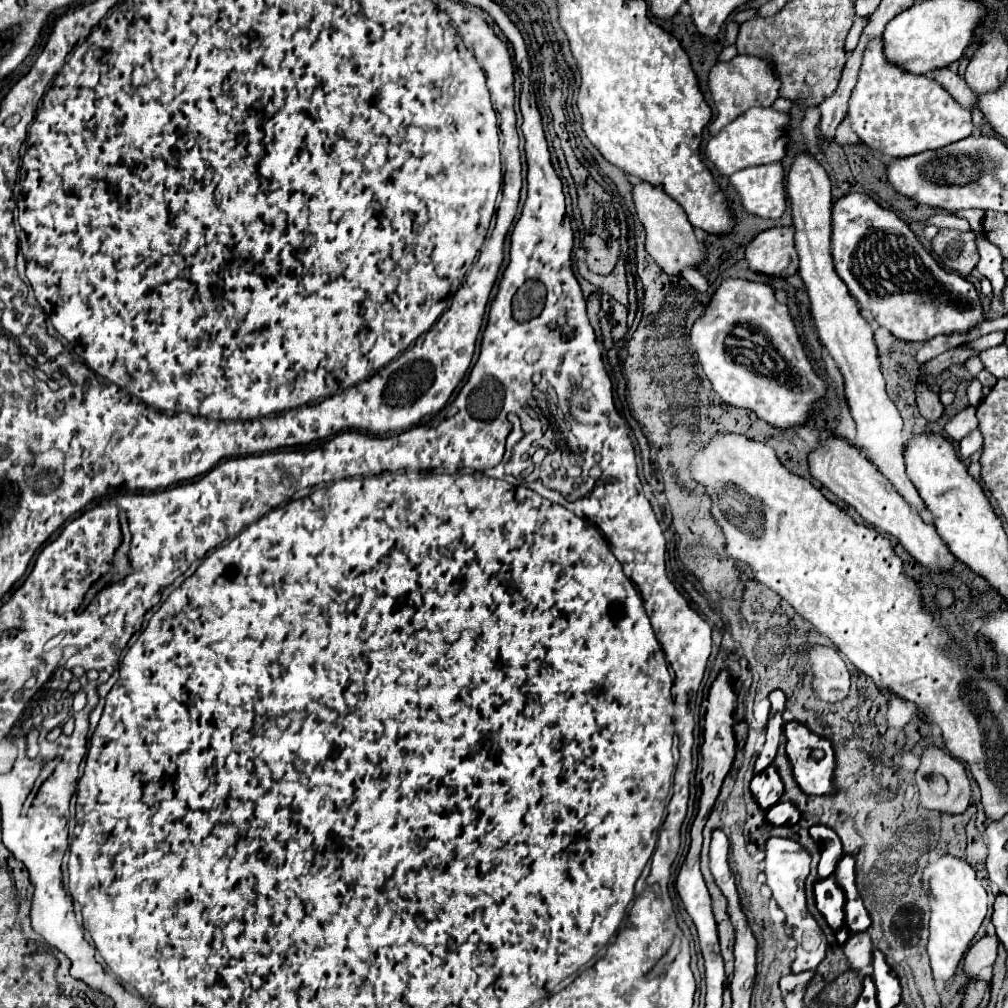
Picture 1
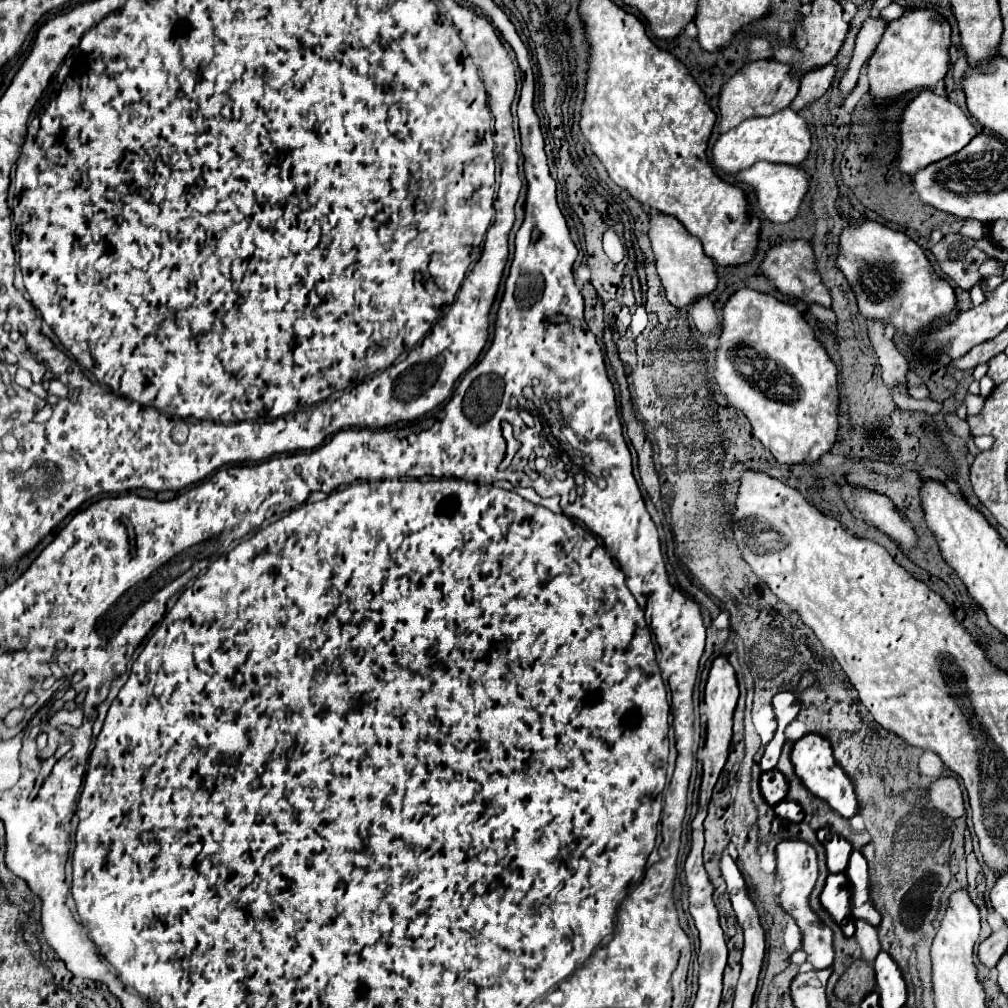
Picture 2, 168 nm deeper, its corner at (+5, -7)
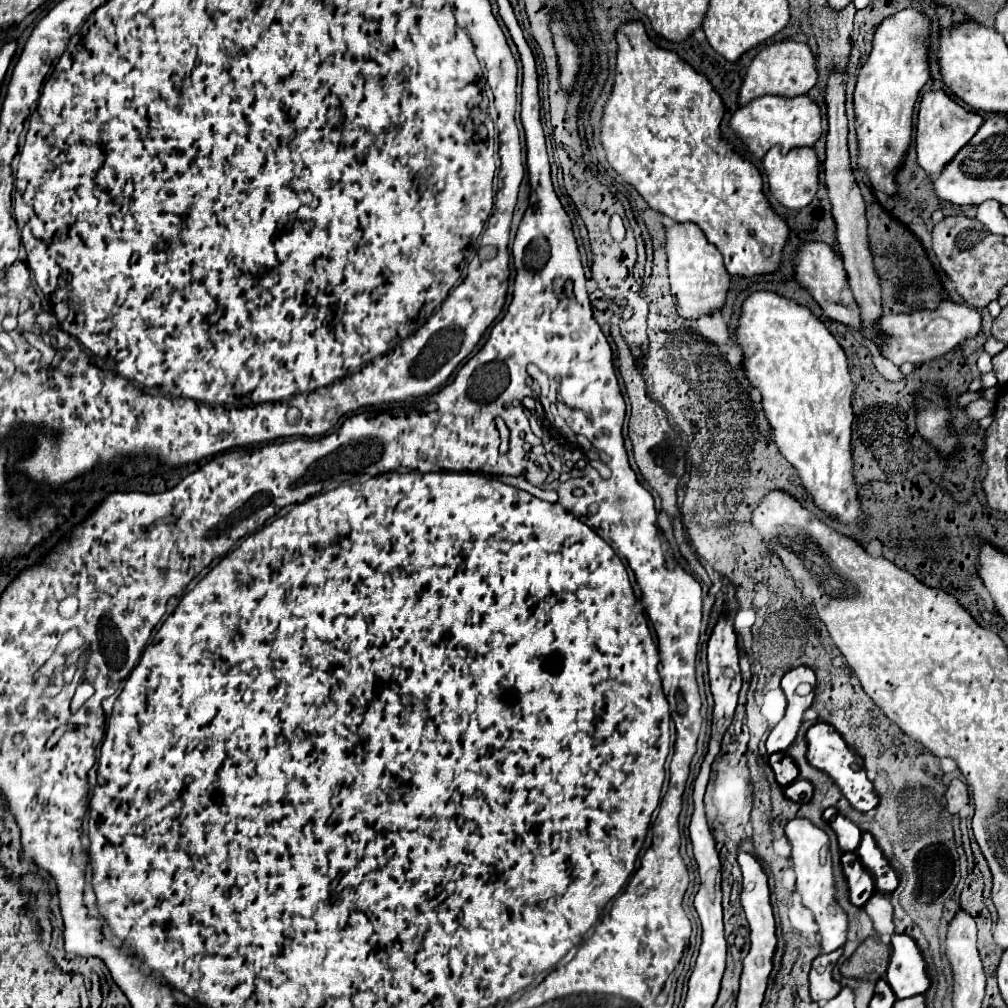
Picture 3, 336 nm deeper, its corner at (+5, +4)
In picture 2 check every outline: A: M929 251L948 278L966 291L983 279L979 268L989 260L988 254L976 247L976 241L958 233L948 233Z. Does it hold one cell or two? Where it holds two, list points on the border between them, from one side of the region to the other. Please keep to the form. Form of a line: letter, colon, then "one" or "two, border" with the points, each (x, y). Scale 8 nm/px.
A: one

